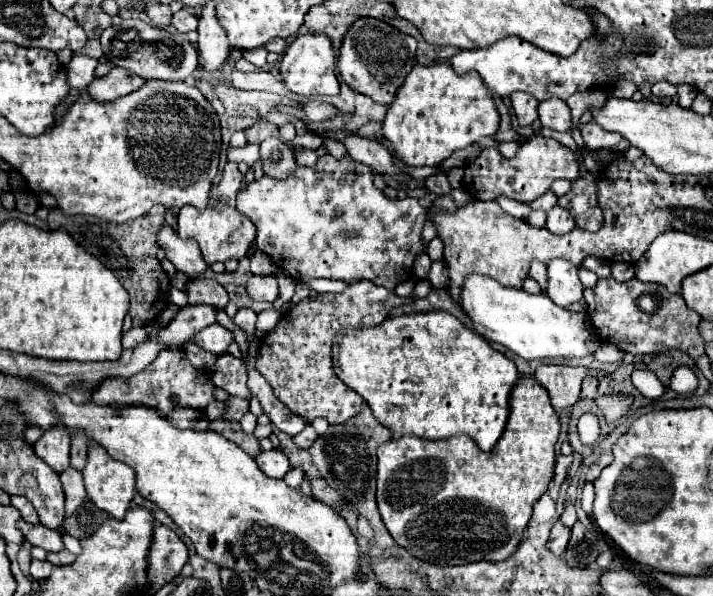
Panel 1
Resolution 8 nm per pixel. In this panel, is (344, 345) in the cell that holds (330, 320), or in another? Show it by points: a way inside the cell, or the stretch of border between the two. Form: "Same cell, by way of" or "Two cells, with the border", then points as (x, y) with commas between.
Two cells, with the border (347, 385), (334, 372), (332, 346), (335, 335), (344, 326), (354, 328), (379, 326)

